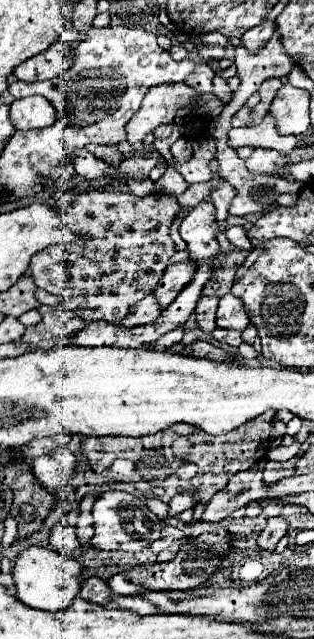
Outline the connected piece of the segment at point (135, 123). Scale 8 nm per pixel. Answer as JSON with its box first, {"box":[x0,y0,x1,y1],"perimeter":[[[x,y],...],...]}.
{"box":[125,84,194,152],"perimeter":[[[162,84],[154,86],[142,100],[142,106],[134,118],[130,118],[125,130],[133,150],[142,152],[144,136],[156,130],[160,124],[172,124],[176,112],[194,98],[194,90],[186,84]]]}

